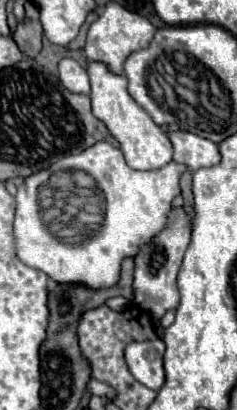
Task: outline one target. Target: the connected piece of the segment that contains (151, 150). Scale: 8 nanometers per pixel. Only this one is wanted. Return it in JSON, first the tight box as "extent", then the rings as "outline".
{"extent":[86,62,172,170],"outline":[[[88,62],[86,70],[92,86],[92,114],[102,120],[110,134],[120,142],[128,166],[134,170],[154,170],[168,164],[172,160],[170,138],[152,120],[152,116],[128,94],[128,78],[124,74],[114,74],[104,62]]]}

